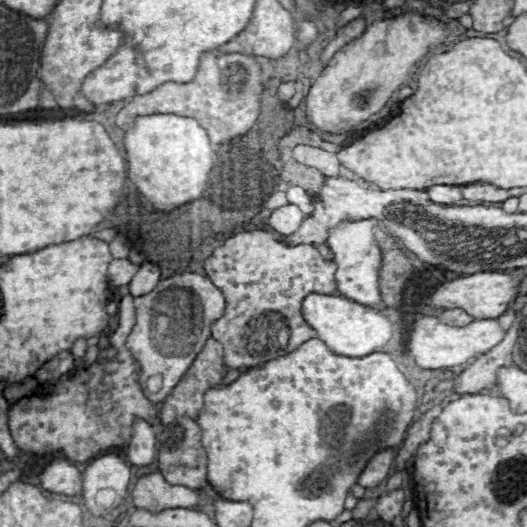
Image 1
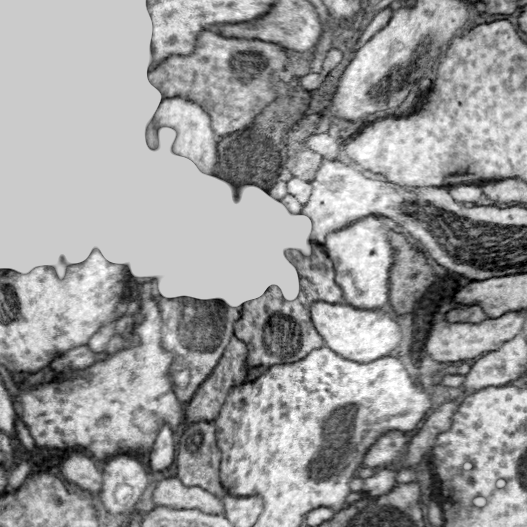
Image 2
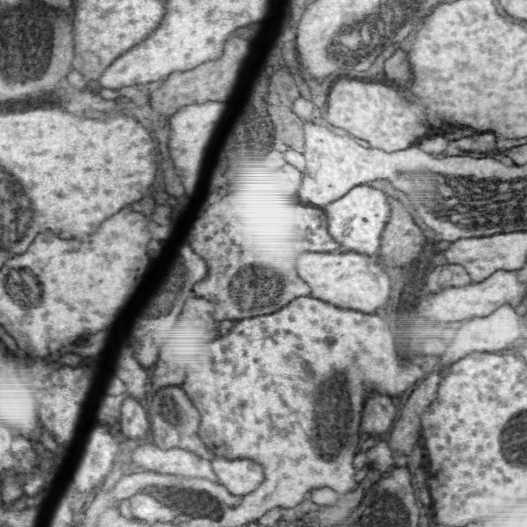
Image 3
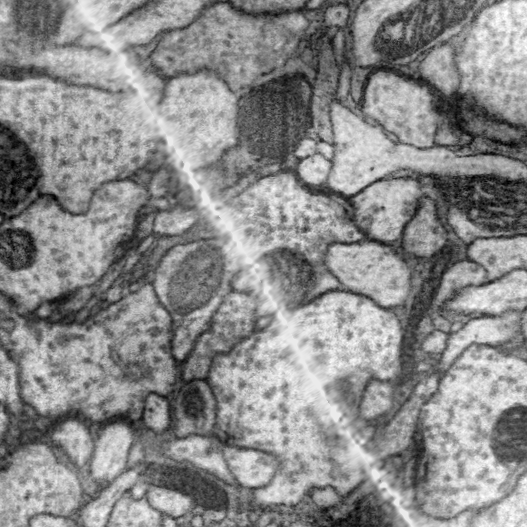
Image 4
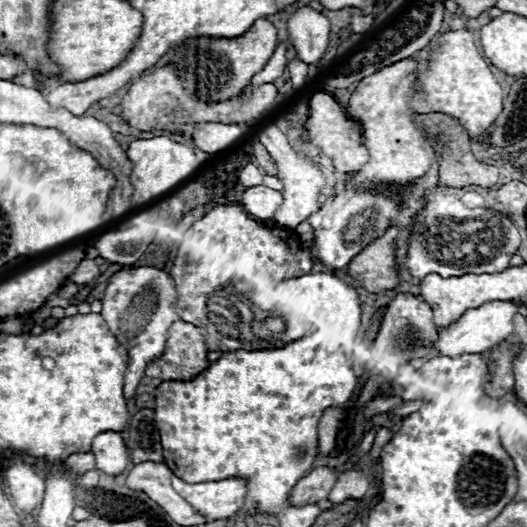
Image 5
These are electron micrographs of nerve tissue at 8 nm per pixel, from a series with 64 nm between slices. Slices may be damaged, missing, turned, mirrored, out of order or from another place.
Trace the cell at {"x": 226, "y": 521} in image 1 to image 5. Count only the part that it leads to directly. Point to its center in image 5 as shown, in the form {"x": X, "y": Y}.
{"x": 222, "y": 500}

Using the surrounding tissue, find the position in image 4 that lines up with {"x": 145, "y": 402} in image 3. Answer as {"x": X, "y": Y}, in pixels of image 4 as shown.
{"x": 170, "y": 392}

